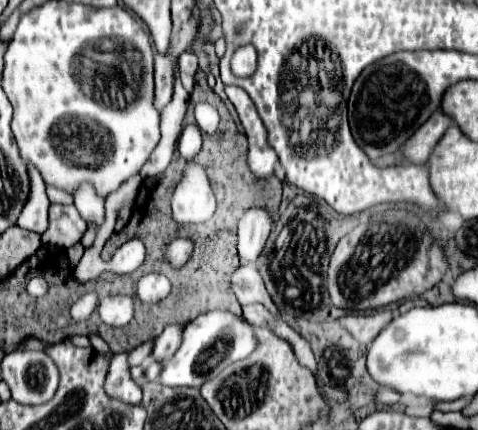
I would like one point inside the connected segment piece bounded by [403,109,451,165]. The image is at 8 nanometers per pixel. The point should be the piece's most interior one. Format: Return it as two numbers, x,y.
417,150

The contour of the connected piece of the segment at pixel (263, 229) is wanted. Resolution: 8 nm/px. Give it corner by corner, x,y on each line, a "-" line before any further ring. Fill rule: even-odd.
253,207
243,215
243,219
239,221
239,231
237,231
241,263
253,265
259,259
259,255
269,239
271,227
273,227
271,217
263,209

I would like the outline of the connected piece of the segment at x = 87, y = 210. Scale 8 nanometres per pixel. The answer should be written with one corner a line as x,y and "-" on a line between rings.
81,183
73,193
73,201
85,221
93,221
97,225
103,223
103,199
91,183

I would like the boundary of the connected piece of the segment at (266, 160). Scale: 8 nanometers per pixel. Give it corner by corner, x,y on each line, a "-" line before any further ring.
225,87
225,93
227,93
229,101
235,105
239,119
241,119
241,125
245,127
245,135
249,139
247,163
249,163
251,173
261,177
261,179
273,175
277,155
267,143
267,131
265,131
265,125
257,113
257,109
255,109
255,103
239,87

